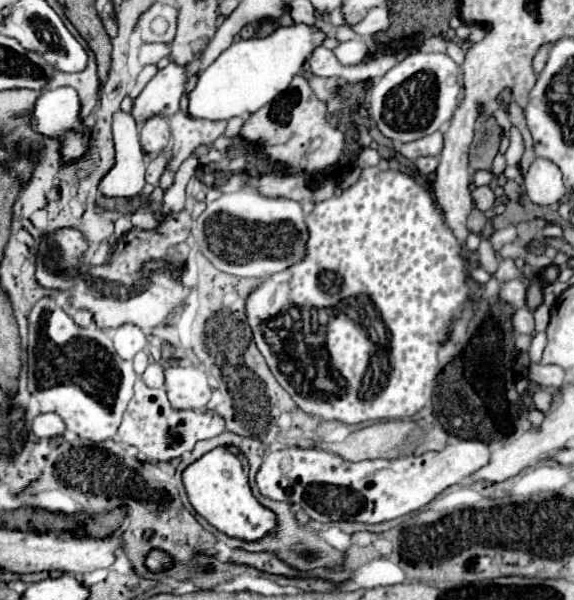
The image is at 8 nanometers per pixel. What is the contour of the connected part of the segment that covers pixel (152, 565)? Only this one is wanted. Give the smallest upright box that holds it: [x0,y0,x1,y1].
[145,549,173,573]

